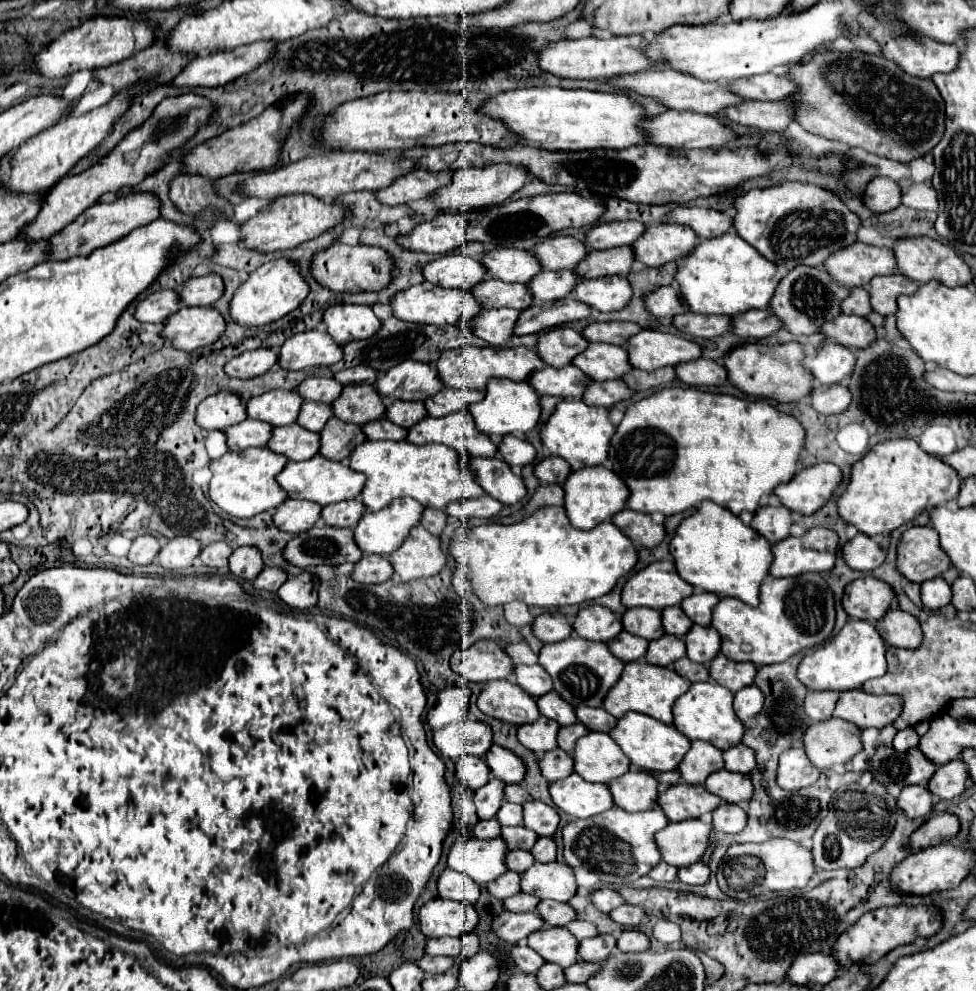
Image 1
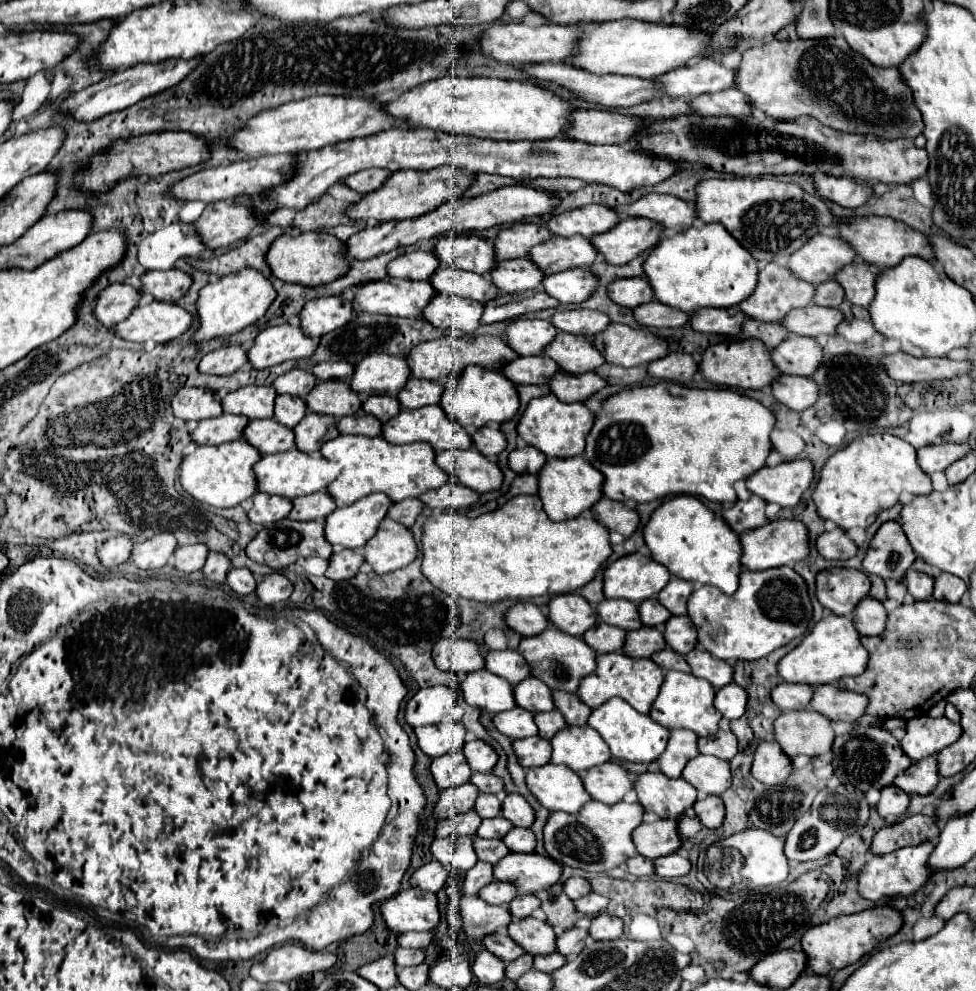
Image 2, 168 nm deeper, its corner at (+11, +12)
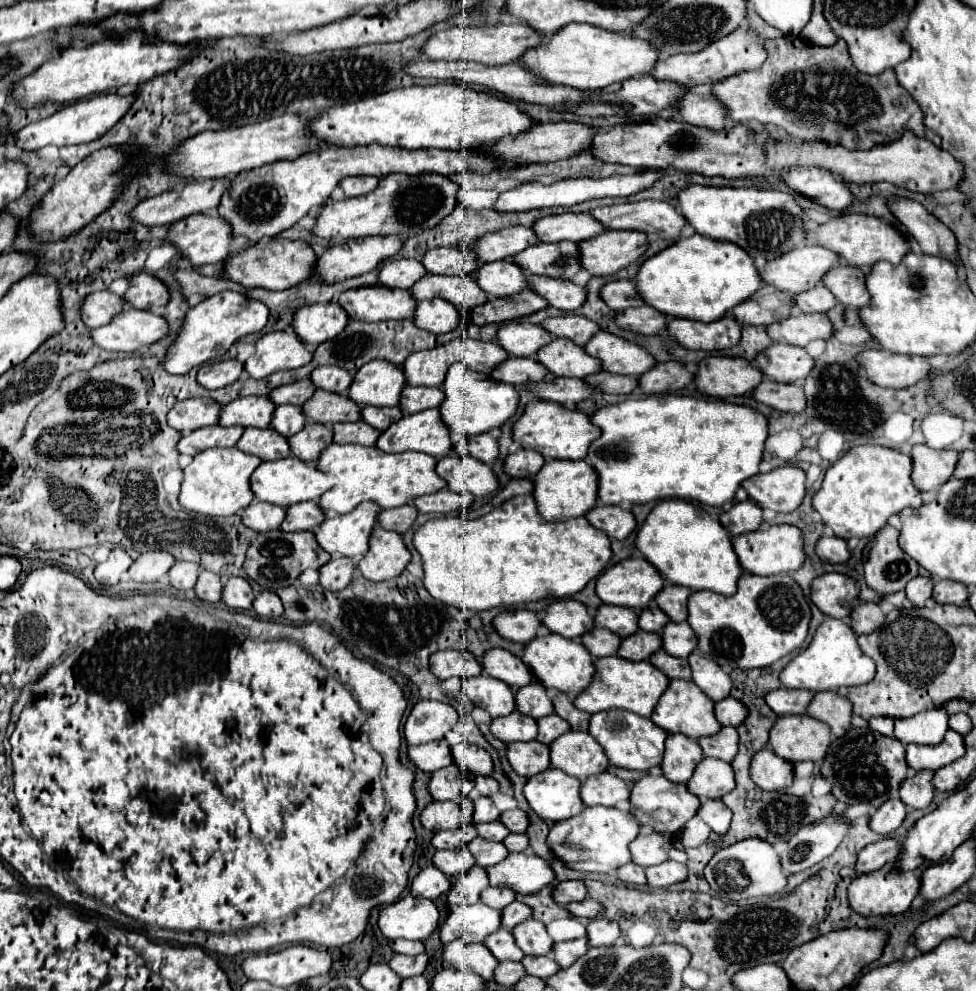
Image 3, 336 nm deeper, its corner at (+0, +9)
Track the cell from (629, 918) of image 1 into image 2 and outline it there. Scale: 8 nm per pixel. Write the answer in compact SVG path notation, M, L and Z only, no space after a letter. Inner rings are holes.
M591 893L591 895L585 895L583 899L575 901L577 911L581 911L585 915L599 915L607 909L607 905L609 905L609 899L599 893Z

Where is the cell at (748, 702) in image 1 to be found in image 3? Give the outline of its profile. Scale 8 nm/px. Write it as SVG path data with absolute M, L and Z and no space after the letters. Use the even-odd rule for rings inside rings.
M728 696L722 702L714 704L714 714L722 726L734 726L736 728L742 724L742 718L746 718L746 708L738 700Z

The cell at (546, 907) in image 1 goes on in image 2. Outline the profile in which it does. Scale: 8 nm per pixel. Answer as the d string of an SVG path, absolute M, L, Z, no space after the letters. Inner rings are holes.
M519 895L509 903L509 907L517 919L523 919L541 907L541 899L535 899L535 895Z

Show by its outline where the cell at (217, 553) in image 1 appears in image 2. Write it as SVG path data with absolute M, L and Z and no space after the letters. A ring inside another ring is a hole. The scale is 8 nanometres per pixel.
M195 543L195 545L185 545L185 547L177 547L175 551L175 569L181 573L191 573L197 571L205 565L207 559L207 545L205 543Z

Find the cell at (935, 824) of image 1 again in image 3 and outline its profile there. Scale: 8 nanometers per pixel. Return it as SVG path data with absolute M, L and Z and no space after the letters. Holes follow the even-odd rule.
M882 838L874 844L868 844L856 860L856 874L870 874L872 870L880 870L886 864L894 864L900 854L900 842L892 838Z

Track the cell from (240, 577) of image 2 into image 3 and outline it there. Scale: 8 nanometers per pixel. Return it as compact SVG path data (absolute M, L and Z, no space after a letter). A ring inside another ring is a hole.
M228 578L228 582L224 584L222 590L222 604L230 610L242 612L242 610L250 610L254 600L252 588L248 584L248 580L244 578Z

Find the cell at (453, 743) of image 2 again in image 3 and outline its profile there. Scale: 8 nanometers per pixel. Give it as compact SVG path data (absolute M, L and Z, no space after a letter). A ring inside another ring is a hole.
M438 740L438 742L428 742L426 746L408 748L408 760L418 770L432 774L432 772L452 764L454 758L450 754L450 746L446 744L446 740Z

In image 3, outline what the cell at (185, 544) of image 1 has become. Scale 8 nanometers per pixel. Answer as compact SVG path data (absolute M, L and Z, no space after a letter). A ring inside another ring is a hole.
M150 550L144 552L134 564L130 566L130 578L140 584L158 582L164 574L168 574L170 566L174 564L174 556L166 554L164 550Z

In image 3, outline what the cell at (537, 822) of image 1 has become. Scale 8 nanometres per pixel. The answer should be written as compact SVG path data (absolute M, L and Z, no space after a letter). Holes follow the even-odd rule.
M510 810L510 812L502 812L500 822L510 830L510 832L518 832L524 834L528 828L528 816L522 810Z

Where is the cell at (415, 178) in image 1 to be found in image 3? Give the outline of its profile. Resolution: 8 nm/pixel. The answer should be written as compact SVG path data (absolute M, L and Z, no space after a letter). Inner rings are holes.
M348 176L348 178L342 178L340 184L338 184L346 198L354 198L354 196L362 196L362 194L368 194L370 190L374 190L374 186L378 186L378 178L374 176Z

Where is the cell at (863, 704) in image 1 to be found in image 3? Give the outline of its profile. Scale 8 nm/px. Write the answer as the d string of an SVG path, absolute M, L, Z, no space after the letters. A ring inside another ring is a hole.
M836 692L814 694L812 702L806 708L806 714L828 724L830 732L836 738L850 728L850 716L852 716L850 702L846 702L846 698L838 696Z

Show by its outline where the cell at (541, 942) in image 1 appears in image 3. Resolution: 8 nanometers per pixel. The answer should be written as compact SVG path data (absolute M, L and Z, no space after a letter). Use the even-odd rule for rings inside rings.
M524 920L520 922L514 930L512 930L514 938L516 938L516 944L522 948L524 954L528 956L542 956L542 954L548 954L552 950L552 938L548 936L546 928L542 922L538 920Z

